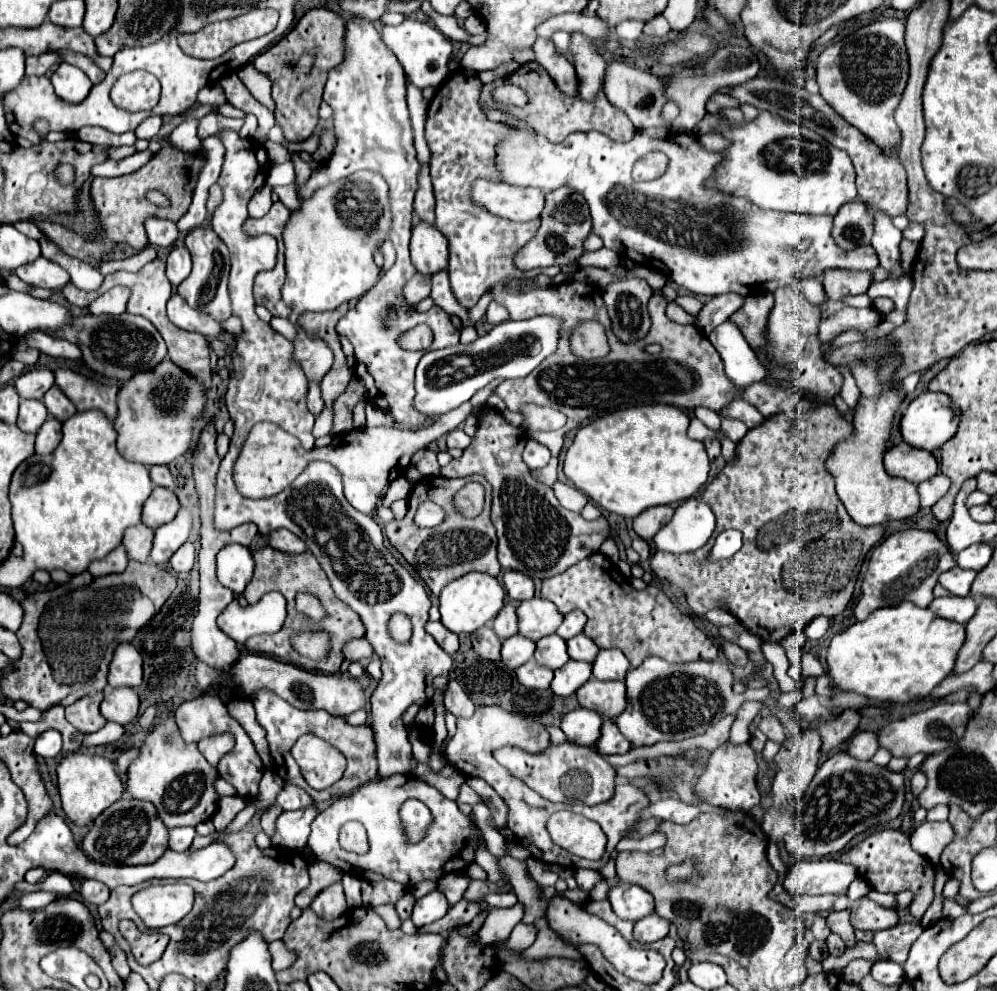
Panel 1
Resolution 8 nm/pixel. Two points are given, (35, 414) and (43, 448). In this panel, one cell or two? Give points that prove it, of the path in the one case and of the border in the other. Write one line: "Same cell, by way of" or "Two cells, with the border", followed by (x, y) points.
Two cells, with the border (35, 435), (38, 433), (38, 430), (42, 427), (42, 424), (44, 424), (44, 422), (49, 418), (49, 416)

